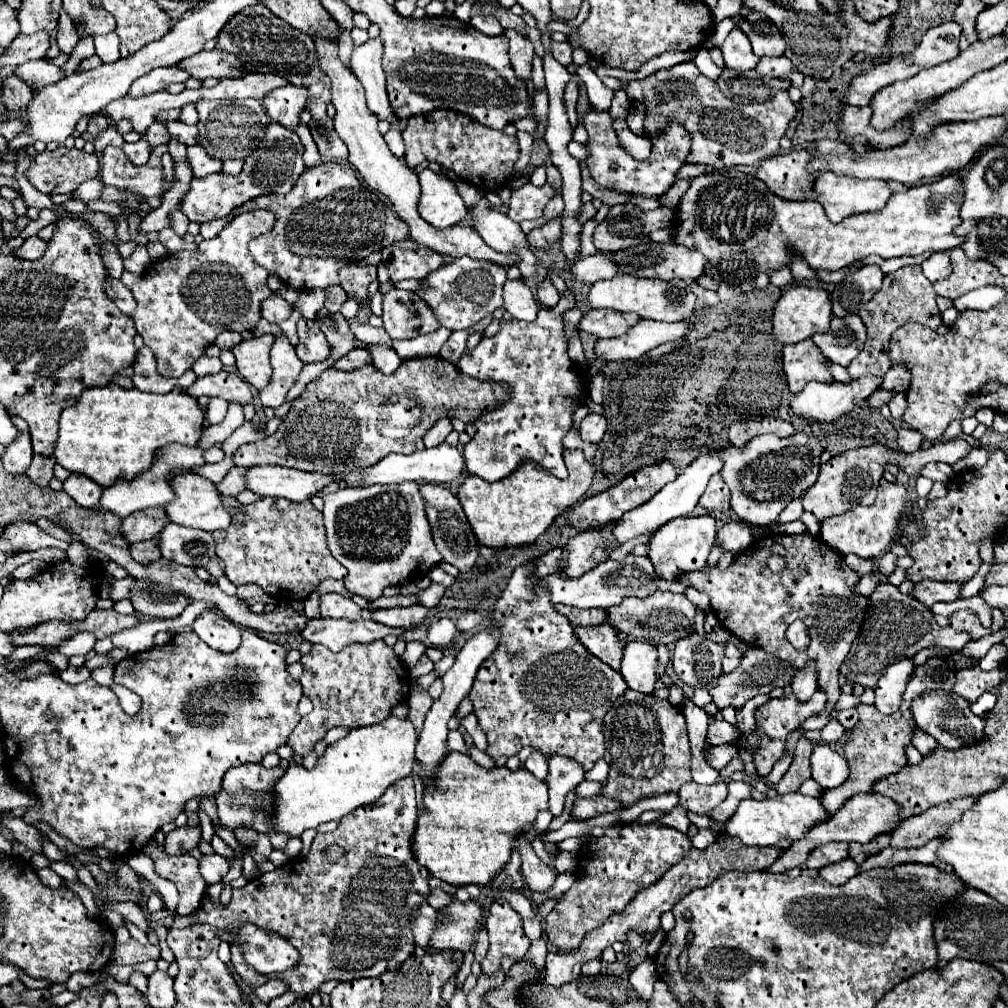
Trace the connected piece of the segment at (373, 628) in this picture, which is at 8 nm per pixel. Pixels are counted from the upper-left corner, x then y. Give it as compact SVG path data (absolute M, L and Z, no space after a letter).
M311 619L307 627L301 631L301 637L309 643L321 643L331 651L341 651L351 643L367 643L375 639L383 639L385 635L401 637L405 629L393 629L387 625L379 625L373 619Z

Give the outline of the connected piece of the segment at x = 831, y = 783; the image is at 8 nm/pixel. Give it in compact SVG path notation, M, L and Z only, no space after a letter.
M829 745L813 747L809 761L811 761L811 779L815 779L823 789L833 789L845 783L849 765L845 757L841 757Z

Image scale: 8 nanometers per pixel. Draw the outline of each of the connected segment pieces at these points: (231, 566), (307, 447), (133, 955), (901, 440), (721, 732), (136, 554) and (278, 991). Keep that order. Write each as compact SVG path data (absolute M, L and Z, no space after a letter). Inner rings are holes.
M223 497L223 501L227 503L227 511L231 511L233 523L231 527L213 531L211 535L217 545L215 553L223 559L225 575L233 585L257 583L277 601L293 603L305 601L321 579L343 579L347 575L347 569L327 551L323 515L309 499L303 503L293 503L287 499L261 497L245 507L235 497ZM237 511L245 515L241 525L235 521Z
M441 357L405 359L391 375L383 375L373 365L353 371L327 369L307 385L301 397L293 401L289 415L279 425L275 435L241 445L233 459L239 467L283 465L323 475L347 475L347 471L379 463L379 459L389 453L407 455L423 449L423 435L441 417L455 417L463 423L475 423L483 411L493 411L499 403L505 403L505 399L509 399L505 383L471 379ZM407 391L415 391L415 403L423 407L423 419L419 419L419 423L415 423L403 439L387 439L387 435L379 435L379 415L383 415L383 403L387 403L391 395L407 395Z
M131 939L127 945L117 945L113 953L115 965L135 965L147 960L158 960L160 950L156 946L142 946L135 939Z
M899 429L899 435L897 435L897 445L903 453L913 453L921 447L921 441L923 441L923 435L919 431L913 431L913 429Z
M717 719L717 721L709 723L705 737L707 737L709 745L723 745L723 743L733 741L735 733L737 733L737 725L731 725L723 719Z
M143 541L143 543L133 543L129 547L131 551L131 557L137 561L137 563L143 563L143 565L151 565L151 561L157 561L161 557L159 553L159 547L153 545L151 541Z
M269 979L267 983L263 983L261 987L255 989L255 995L257 995L263 1003L269 1003L271 999L281 997L285 991L287 991L287 983L279 981L279 979Z

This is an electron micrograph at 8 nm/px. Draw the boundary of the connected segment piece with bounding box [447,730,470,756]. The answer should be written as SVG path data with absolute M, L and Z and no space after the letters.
M456 730L449 731L447 737L447 748L449 751L458 751L460 753L470 756L469 752L467 751L467 746L462 738L462 735Z

